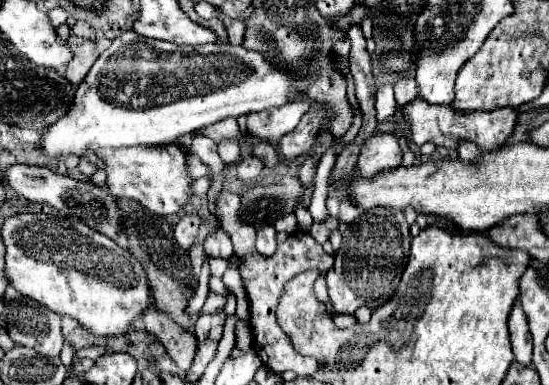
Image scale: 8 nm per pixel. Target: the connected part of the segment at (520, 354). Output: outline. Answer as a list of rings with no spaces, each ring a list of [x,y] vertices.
[[[517,301],[511,317],[509,317],[509,333],[511,333],[511,345],[515,353],[515,361],[529,367],[531,365],[531,353],[533,353],[533,339],[527,327],[527,315],[521,309],[521,303]]]

